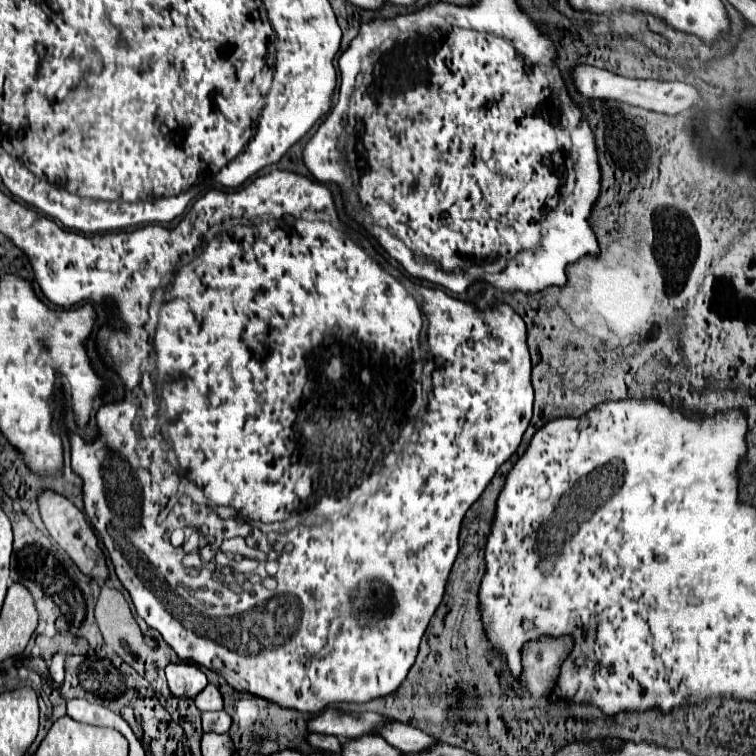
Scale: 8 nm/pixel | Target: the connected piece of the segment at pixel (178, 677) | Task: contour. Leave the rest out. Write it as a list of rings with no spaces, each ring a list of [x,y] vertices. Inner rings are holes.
[[[168,663],[166,679],[176,697],[196,697],[208,685],[206,675],[194,663]]]

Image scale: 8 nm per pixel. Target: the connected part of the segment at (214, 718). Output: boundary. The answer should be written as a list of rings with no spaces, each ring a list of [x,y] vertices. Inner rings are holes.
[[[224,709],[202,713],[202,727],[204,727],[206,733],[208,733],[208,731],[226,733],[226,731],[230,729],[230,723],[232,723],[232,719],[230,719],[230,715],[228,715]]]

